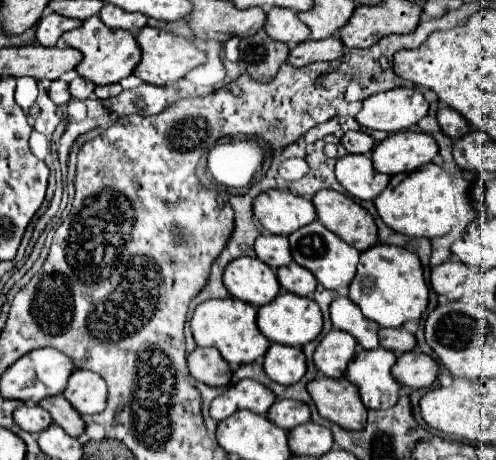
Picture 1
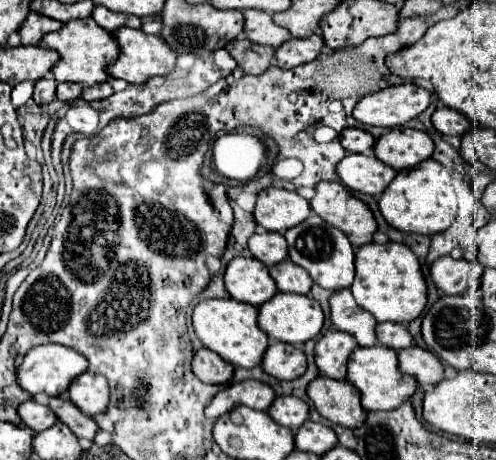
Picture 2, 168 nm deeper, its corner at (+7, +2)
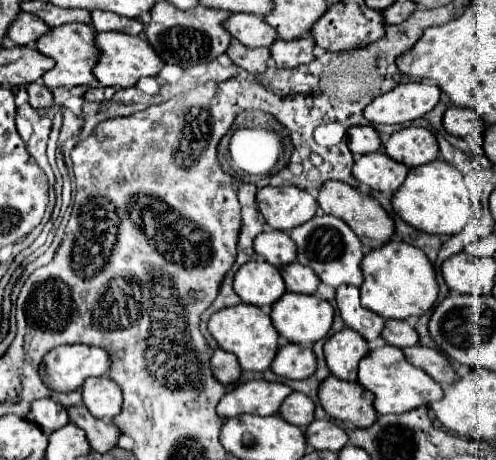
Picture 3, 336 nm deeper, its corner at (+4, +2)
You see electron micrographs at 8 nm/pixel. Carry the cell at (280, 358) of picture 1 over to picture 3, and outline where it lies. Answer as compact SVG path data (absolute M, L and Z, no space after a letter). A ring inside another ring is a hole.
M291 342L279 346L271 362L271 370L277 376L291 378L291 380L305 380L315 372L315 368L317 368L317 362L315 362L313 350L309 346L291 344Z

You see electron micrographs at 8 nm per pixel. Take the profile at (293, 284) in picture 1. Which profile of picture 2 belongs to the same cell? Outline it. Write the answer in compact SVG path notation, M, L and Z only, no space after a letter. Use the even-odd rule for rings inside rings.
M284 260L280 264L270 266L270 276L276 280L280 292L308 294L312 284L314 284L310 274L304 268L294 266L294 262L290 262L290 260Z

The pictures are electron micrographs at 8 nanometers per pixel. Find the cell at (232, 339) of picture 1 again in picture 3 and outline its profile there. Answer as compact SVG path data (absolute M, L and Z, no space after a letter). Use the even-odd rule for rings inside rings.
M241 302L241 304L231 306L231 308L217 310L209 318L207 328L209 328L211 336L217 340L219 348L237 356L243 370L253 370L253 372L267 370L275 352L277 352L277 346L279 346L279 334L271 324L269 314L265 314L265 310L261 310L253 304Z

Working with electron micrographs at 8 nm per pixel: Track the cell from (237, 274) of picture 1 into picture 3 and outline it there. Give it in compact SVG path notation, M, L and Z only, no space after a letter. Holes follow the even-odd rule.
M263 260L243 264L233 280L233 288L239 298L253 306L271 306L285 292L285 282L279 268Z

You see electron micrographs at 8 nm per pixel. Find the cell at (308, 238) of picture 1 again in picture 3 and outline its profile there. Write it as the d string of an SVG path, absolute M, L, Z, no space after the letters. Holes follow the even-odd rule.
M315 214L309 222L301 224L299 228L293 228L289 232L293 242L297 244L297 260L303 266L309 266L323 284L329 284L333 288L341 284L353 284L361 286L363 284L363 272L361 272L361 258L363 258L363 248L355 232L341 222L335 216L327 214Z

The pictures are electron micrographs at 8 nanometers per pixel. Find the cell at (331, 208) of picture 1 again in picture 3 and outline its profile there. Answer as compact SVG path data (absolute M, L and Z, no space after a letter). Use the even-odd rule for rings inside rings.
M329 180L321 186L321 192L319 192L319 198L317 198L321 210L325 214L331 214L331 216L337 216L341 218L357 236L359 240L369 246L371 250L373 248L379 248L383 246L385 242L391 240L393 232L395 232L395 224L391 220L391 216L381 208L381 204L373 198L373 196L367 196L367 194L361 194L359 190L351 188L349 184L345 182L337 182L337 180Z

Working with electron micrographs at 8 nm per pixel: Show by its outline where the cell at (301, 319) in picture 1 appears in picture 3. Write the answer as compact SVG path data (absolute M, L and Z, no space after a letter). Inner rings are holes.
M285 292L271 310L271 322L277 332L295 344L313 344L321 340L333 324L333 308L319 296Z

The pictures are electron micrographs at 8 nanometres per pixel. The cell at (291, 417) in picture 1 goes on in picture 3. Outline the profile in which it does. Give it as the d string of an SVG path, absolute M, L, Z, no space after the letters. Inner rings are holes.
M293 392L291 396L287 396L279 408L281 418L285 418L287 422L299 426L299 428L307 428L309 422L313 420L313 402L301 394L301 392Z

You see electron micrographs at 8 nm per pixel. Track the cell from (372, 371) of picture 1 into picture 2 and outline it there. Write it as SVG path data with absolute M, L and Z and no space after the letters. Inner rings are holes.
M372 346L372 348L356 348L348 360L348 382L352 382L362 392L364 410L394 410L402 406L402 402L410 400L418 388L418 382L412 376L406 376L398 368L398 358L392 348Z

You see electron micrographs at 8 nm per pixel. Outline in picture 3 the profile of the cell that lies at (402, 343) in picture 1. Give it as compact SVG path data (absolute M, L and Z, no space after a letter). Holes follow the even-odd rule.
M387 320L385 328L381 332L381 338L387 344L397 346L397 348L407 348L407 346L415 346L417 344L417 332L405 320Z

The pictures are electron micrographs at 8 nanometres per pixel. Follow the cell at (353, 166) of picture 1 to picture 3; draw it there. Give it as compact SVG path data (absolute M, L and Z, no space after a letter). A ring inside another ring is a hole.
M381 152L365 154L353 164L353 176L361 184L385 194L393 194L403 184L407 172L409 168L405 164L399 164Z

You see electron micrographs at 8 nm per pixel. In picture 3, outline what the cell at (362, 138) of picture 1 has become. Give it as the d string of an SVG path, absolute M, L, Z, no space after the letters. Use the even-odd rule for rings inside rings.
M353 126L347 130L347 138L348 148L355 156L381 150L381 140L373 126Z

